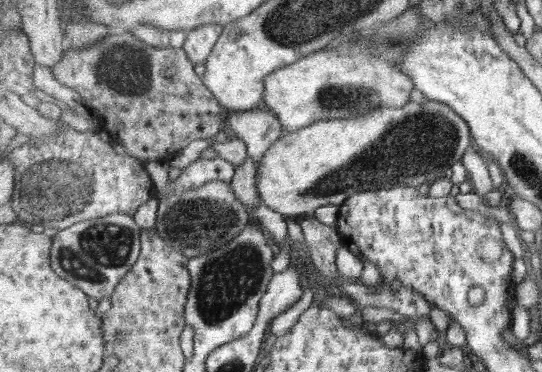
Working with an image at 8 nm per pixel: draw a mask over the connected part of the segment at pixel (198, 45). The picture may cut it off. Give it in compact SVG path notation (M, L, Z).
M209 23L188 32L184 49L187 50L191 62L195 62L196 65L205 64L223 31L224 25Z

